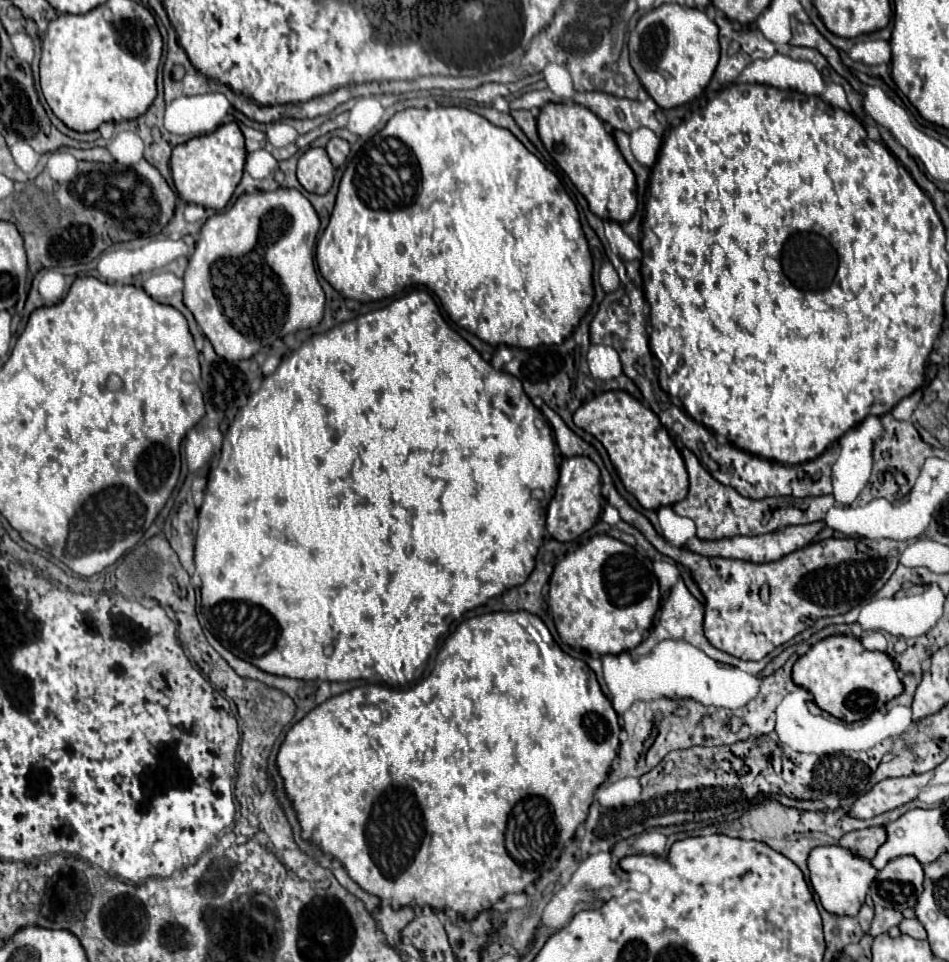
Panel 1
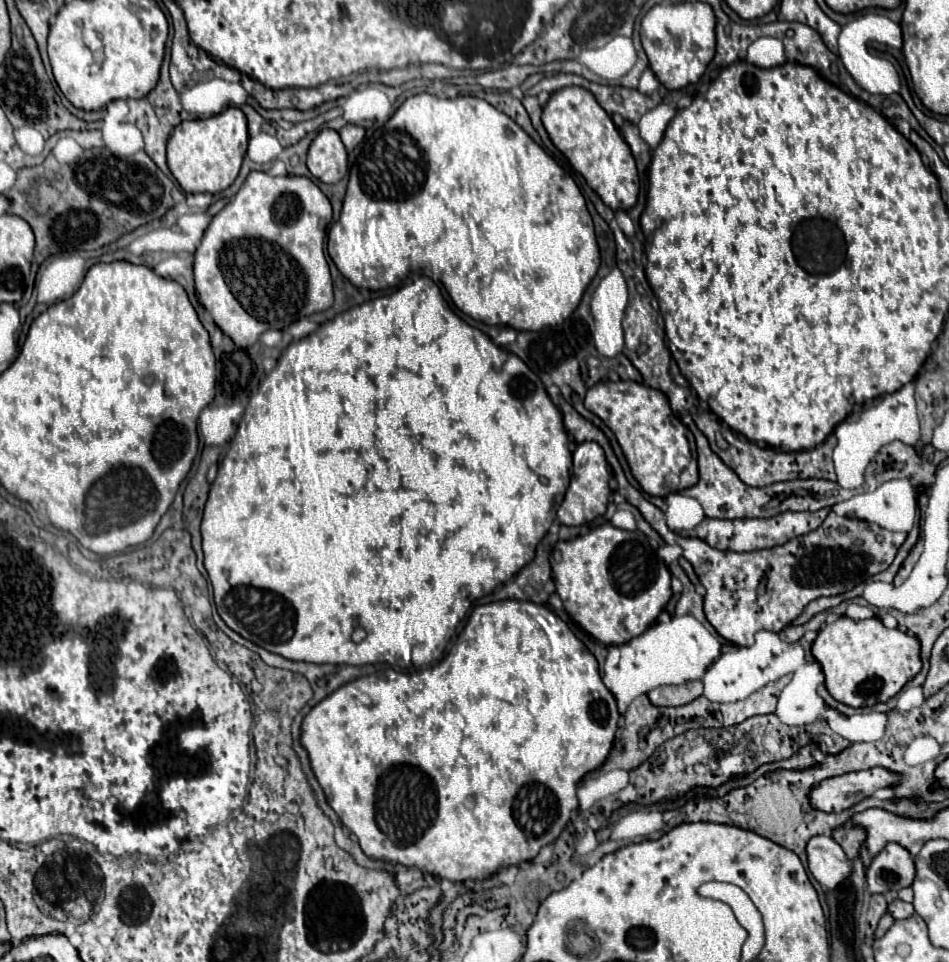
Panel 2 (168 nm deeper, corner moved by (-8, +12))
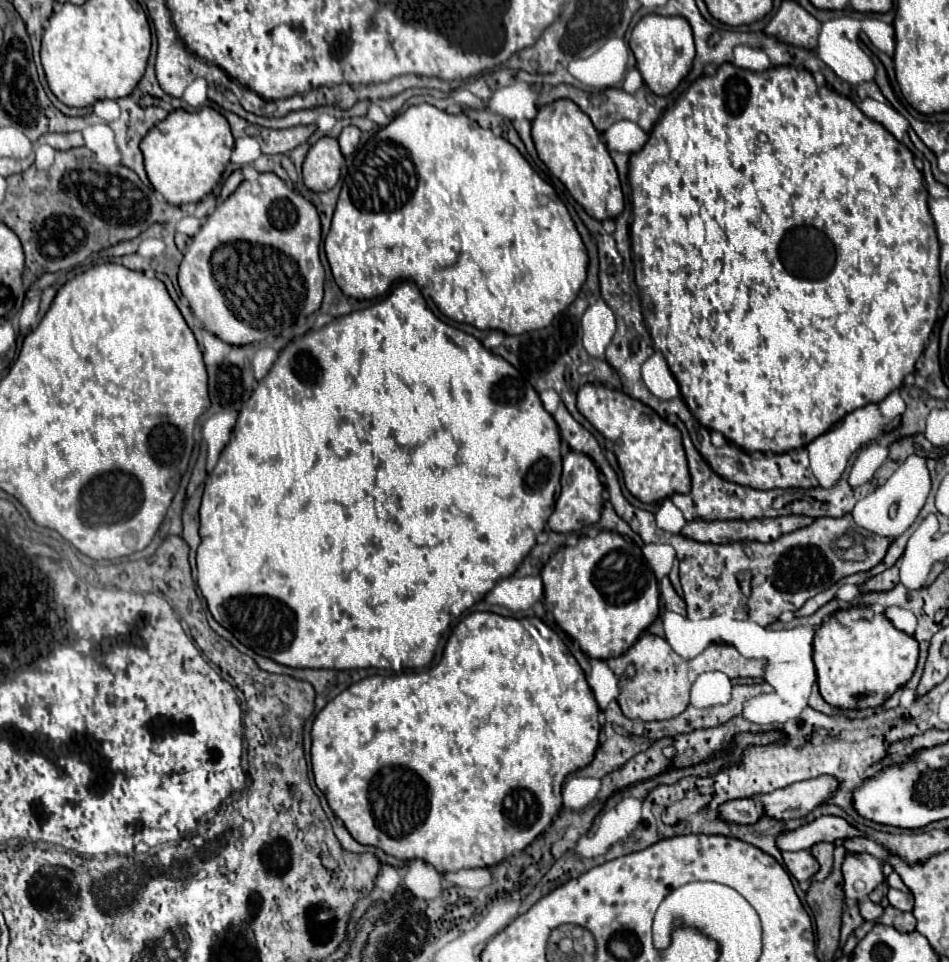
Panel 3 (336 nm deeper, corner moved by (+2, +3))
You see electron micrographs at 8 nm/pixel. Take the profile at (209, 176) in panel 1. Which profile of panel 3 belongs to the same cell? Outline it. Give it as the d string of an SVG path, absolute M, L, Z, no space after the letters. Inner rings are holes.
M200 108L194 112L172 110L164 120L154 124L140 142L144 156L146 176L156 192L160 192L168 204L200 202L218 184L230 154L234 138L226 118L214 108Z

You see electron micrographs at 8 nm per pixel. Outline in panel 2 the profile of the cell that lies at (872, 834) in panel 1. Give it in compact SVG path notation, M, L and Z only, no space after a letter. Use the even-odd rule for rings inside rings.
M842 825L834 829L832 837L842 845L846 855L854 861L860 857L860 849L866 843L866 829L856 827L856 825Z

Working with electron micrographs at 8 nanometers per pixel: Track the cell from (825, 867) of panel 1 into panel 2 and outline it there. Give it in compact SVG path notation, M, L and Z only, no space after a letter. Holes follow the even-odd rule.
M812 837L806 845L806 853L810 873L824 889L836 889L846 881L846 877L850 877L852 861L842 853L842 847L832 837Z

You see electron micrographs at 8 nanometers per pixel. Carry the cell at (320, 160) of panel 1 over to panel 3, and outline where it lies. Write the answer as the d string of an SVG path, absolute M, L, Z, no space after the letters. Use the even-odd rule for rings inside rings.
M322 136L306 154L302 166L304 184L314 192L326 192L334 188L340 178L340 168L344 164L344 156L340 152L338 140L330 136Z

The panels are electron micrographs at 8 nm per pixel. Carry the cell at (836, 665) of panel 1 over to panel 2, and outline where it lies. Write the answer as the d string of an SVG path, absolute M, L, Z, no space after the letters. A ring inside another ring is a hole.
M838 617L834 623L828 623L818 631L818 637L812 645L812 657L820 663L822 673L826 677L826 689L830 695L850 707L872 707L876 703L884 703L894 697L920 669L920 641L902 633L900 629L886 629L878 619L850 619Z

